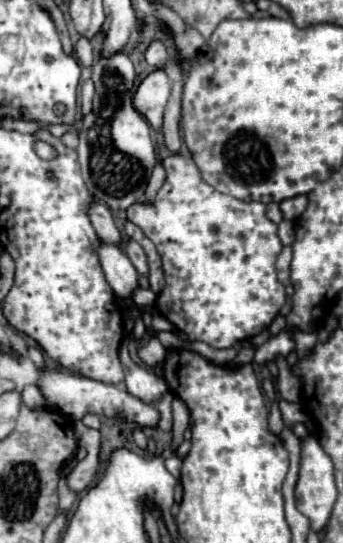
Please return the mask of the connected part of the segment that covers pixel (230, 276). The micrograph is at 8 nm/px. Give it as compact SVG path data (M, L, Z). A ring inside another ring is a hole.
M170 155L162 163L168 171L168 179L158 191L156 201L134 203L126 209L128 221L144 231L144 235L156 245L162 259L166 287L156 299L156 309L178 331L186 333L188 341L204 341L214 349L228 349L266 329L286 301L284 285L276 277L276 259L282 251L278 227L266 217L264 203L236 201L204 183L190 157Z

